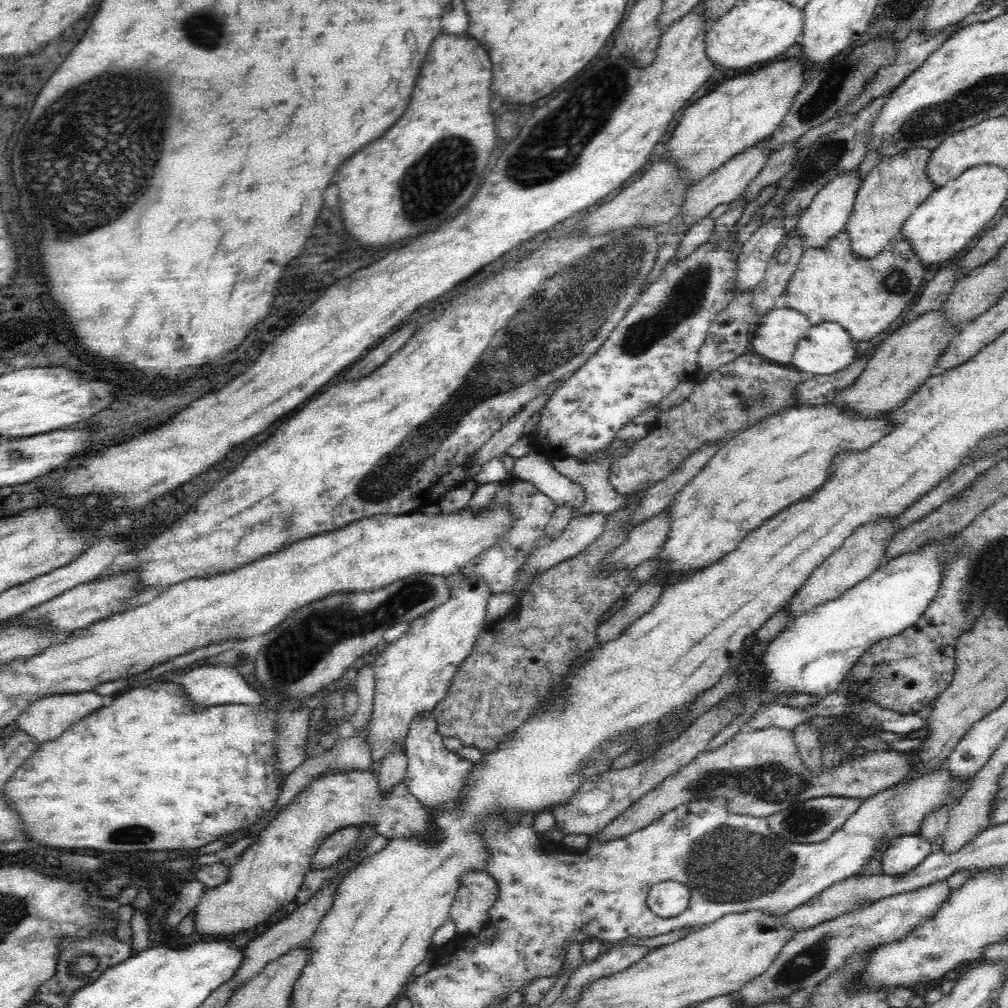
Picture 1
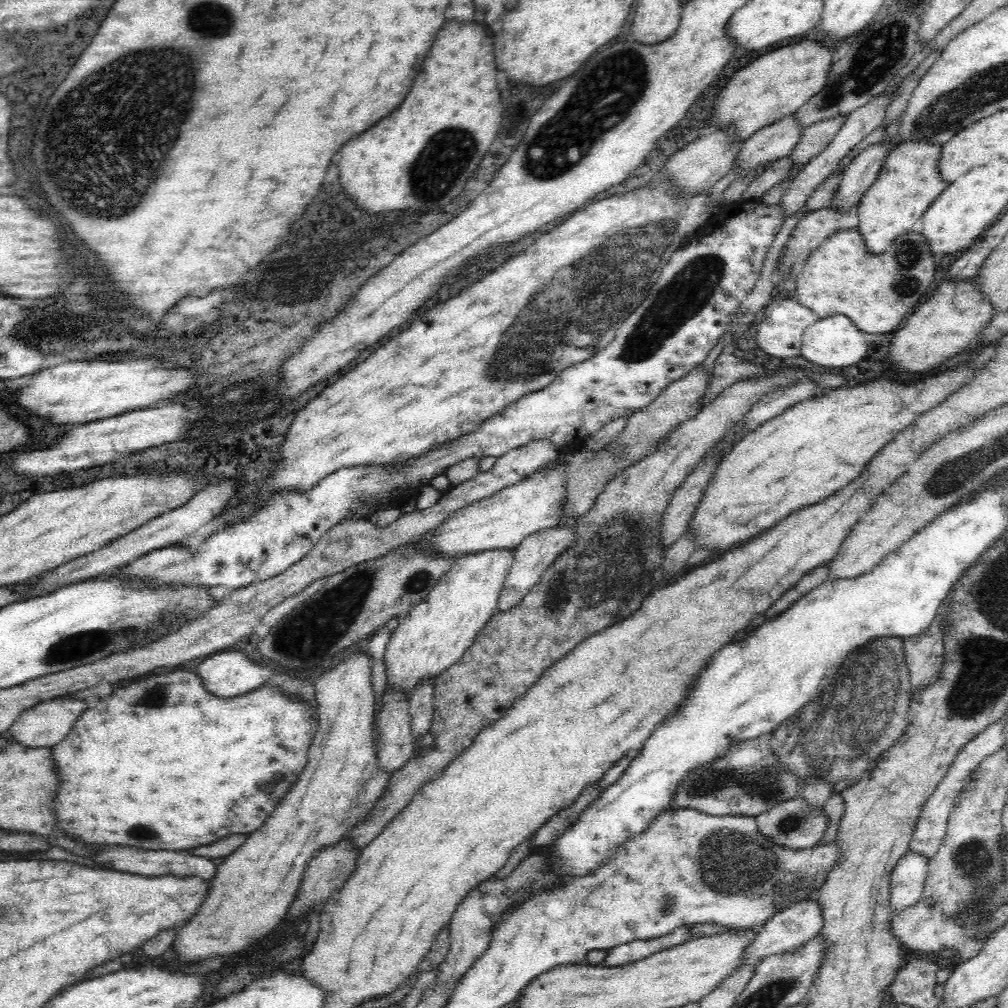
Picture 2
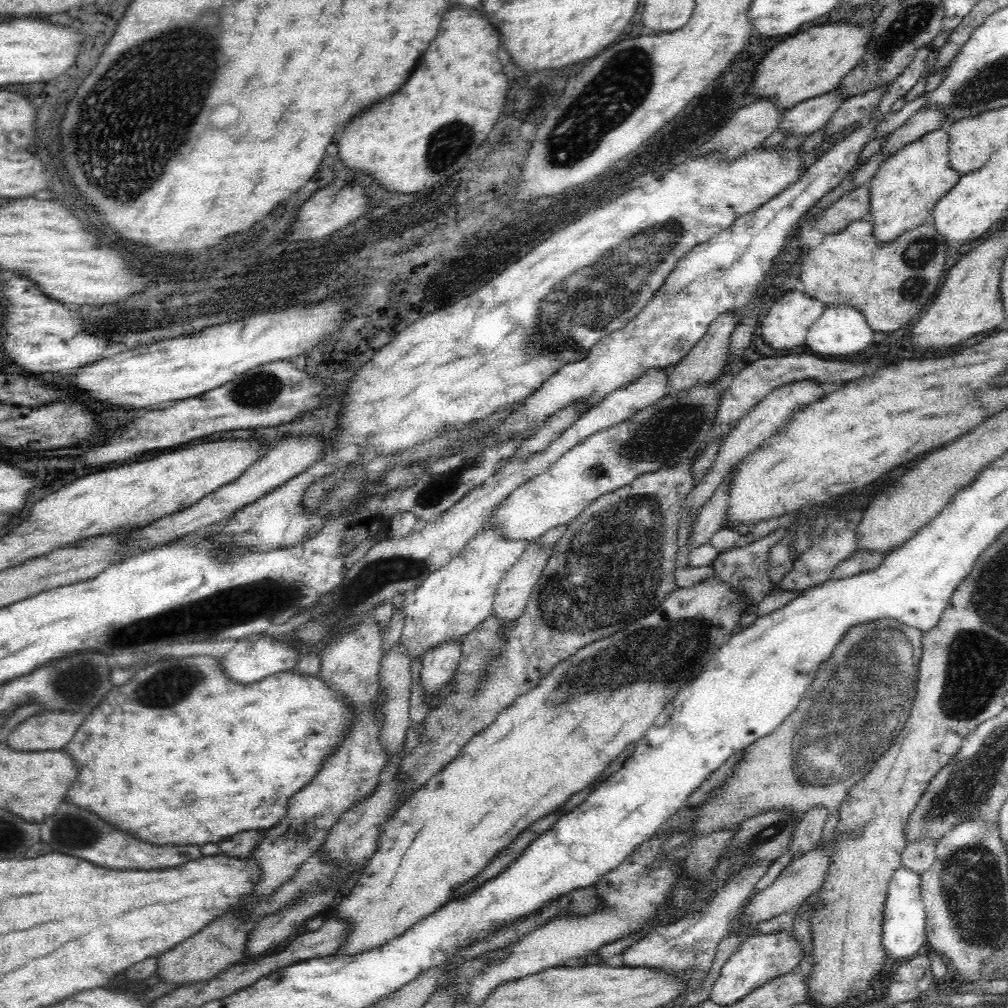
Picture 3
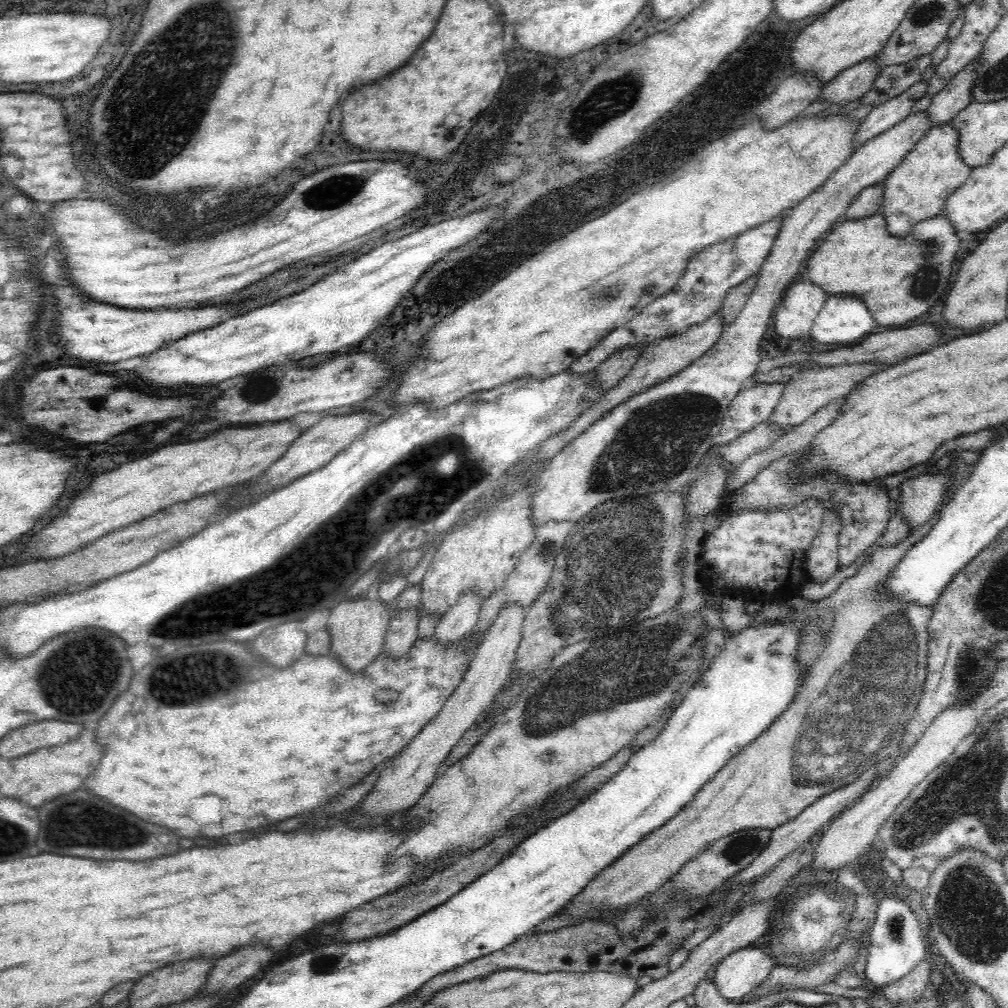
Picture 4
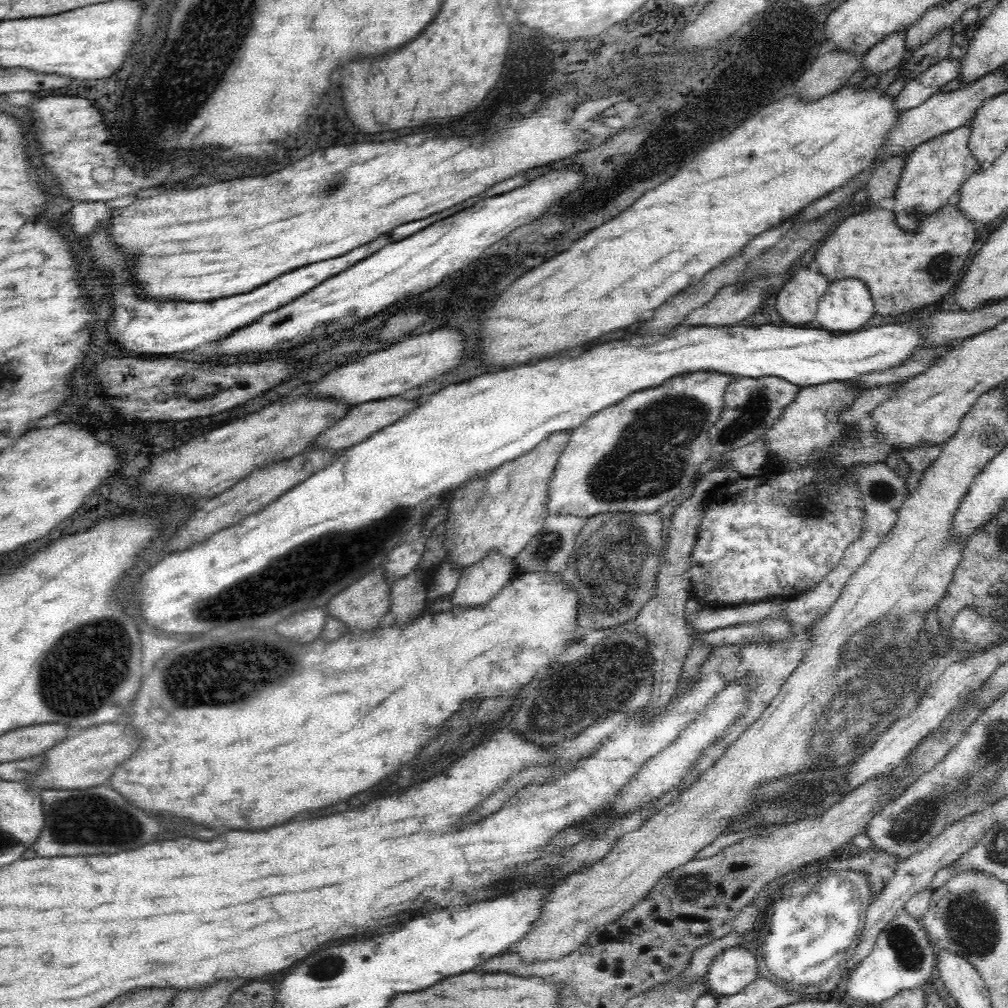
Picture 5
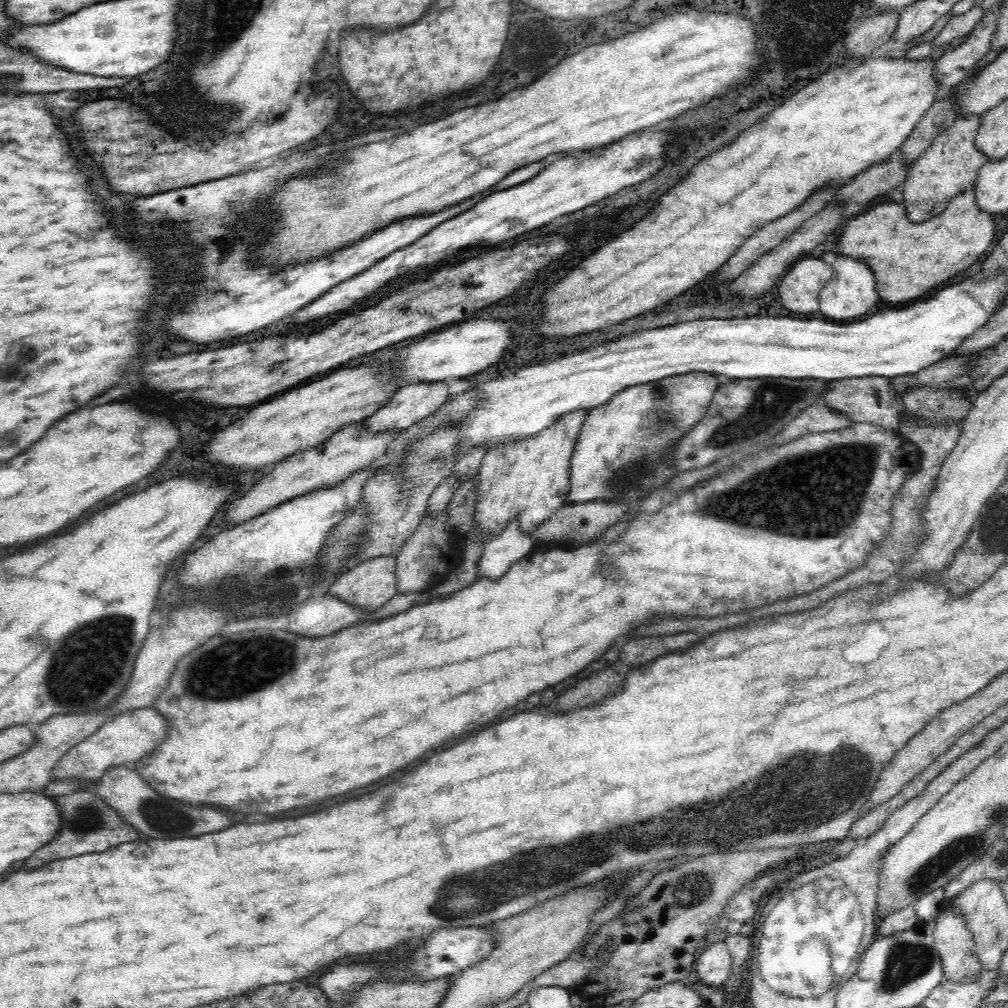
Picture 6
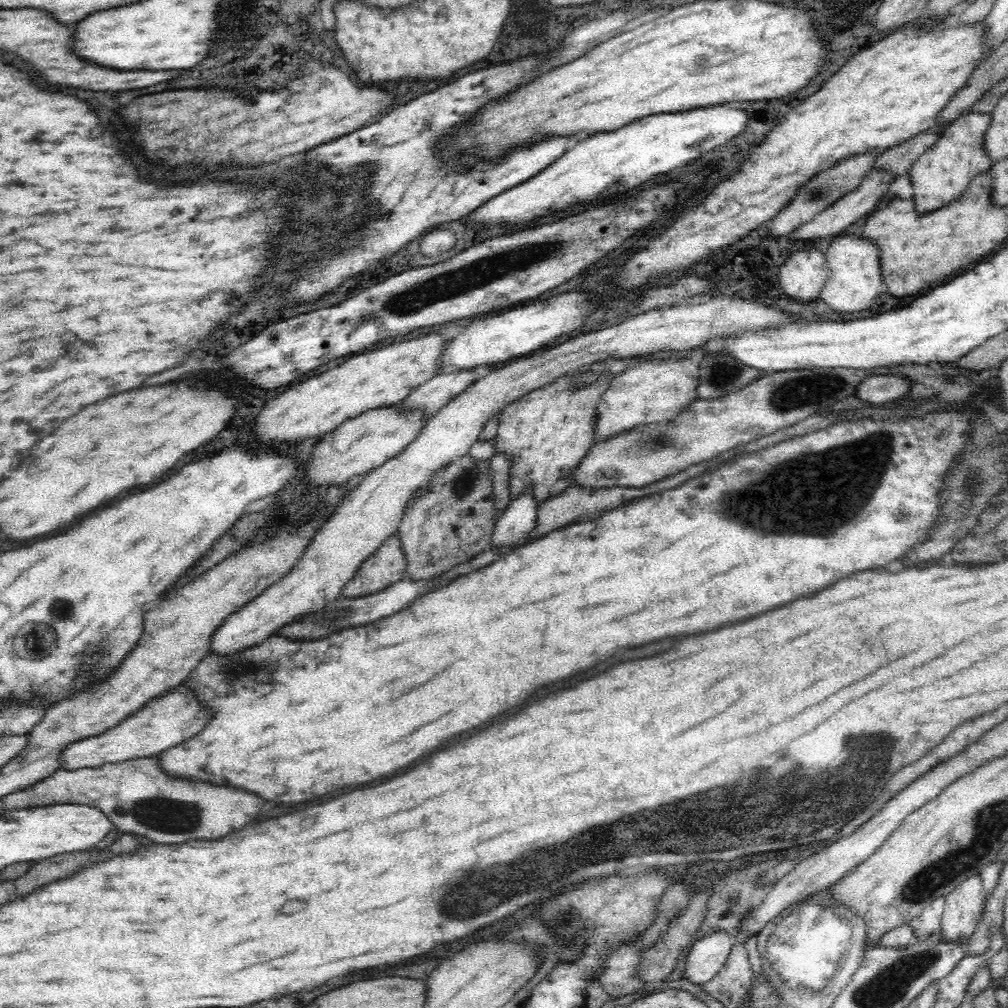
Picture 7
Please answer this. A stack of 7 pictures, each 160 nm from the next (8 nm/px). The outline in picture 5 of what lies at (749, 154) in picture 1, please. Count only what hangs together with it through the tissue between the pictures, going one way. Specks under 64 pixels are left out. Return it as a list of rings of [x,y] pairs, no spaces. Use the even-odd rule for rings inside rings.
[[[906,26],[904,30],[896,30],[895,33],[877,42],[866,53],[861,68],[868,70],[869,74],[885,73],[890,68],[894,68],[902,60],[908,29],[909,26]]]

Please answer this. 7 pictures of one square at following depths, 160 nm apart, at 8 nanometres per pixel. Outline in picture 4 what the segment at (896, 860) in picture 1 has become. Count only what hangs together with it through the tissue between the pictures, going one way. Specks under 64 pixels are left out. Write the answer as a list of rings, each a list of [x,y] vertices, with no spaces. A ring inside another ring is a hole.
[[[882,892],[876,912],[876,919],[870,929],[870,945],[866,948],[866,963],[864,966],[866,987],[879,993],[885,986],[903,979],[912,972],[920,962],[928,956],[927,942],[922,937],[923,932],[915,913],[910,906],[900,898]]]

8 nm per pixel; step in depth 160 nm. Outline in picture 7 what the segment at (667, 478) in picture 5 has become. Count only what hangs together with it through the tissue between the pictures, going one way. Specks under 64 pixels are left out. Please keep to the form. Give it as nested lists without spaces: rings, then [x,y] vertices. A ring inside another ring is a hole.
[[[696,356],[675,357],[674,360],[640,360],[632,364],[616,377],[613,377],[608,390],[604,391],[597,406],[597,421],[594,423],[593,434],[597,441],[607,441],[616,434],[626,433],[638,425],[648,425],[651,422],[668,422],[678,416],[691,402],[697,400],[696,386],[699,374],[699,361]]]

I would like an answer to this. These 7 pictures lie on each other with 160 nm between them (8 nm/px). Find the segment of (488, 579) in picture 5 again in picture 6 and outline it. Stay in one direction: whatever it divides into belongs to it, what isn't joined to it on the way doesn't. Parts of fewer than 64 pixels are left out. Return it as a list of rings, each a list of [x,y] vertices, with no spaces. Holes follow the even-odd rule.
[[[511,521],[504,530],[484,545],[484,552],[478,561],[479,576],[500,578],[507,568],[527,555],[534,547],[533,532],[522,533],[517,521]]]

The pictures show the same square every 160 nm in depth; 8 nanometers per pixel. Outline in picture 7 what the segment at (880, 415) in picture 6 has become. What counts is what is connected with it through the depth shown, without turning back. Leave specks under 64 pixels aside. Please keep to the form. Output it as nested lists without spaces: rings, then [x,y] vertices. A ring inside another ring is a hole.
[[[887,372],[884,375],[872,375],[864,379],[855,390],[855,395],[864,402],[883,405],[885,402],[890,403],[906,396],[910,390],[911,383],[908,377]]]

